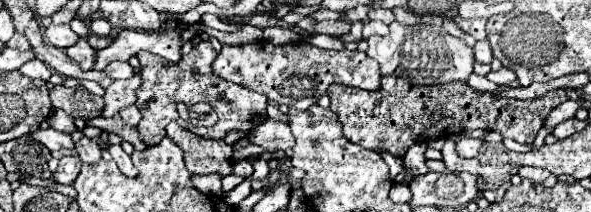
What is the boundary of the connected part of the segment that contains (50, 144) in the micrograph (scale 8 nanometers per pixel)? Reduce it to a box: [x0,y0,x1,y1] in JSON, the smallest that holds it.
[31,127,73,151]

